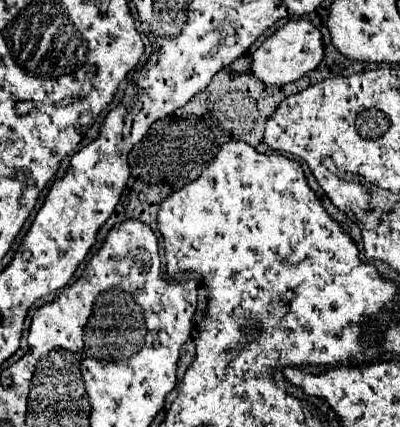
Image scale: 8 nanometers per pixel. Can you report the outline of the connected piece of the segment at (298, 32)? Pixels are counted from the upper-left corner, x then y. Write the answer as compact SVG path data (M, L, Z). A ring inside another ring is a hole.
M288 21L276 33L272 33L252 55L252 73L266 85L286 85L298 81L308 71L316 69L324 57L322 35L320 31L308 21Z

